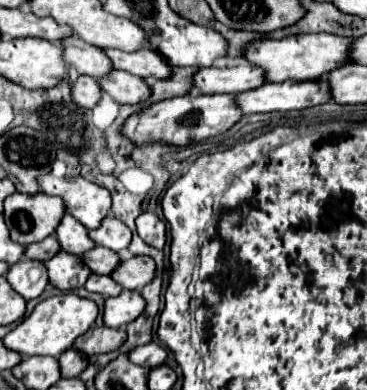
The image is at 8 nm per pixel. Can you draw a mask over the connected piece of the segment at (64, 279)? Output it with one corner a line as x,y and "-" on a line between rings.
58,251
52,259
48,259
46,263
48,269
48,279
54,287
58,287
60,291
70,291
76,287
82,287
88,279
88,275
92,273
82,257
66,253
66,251

